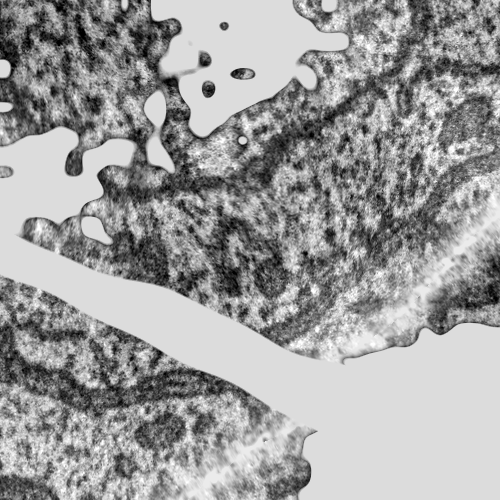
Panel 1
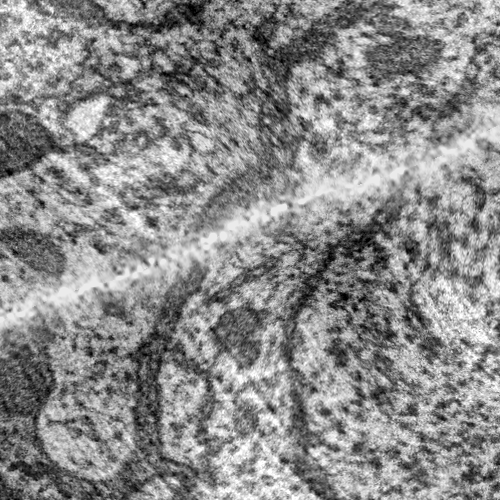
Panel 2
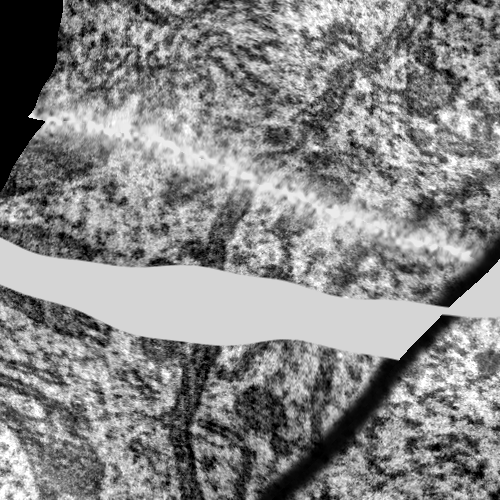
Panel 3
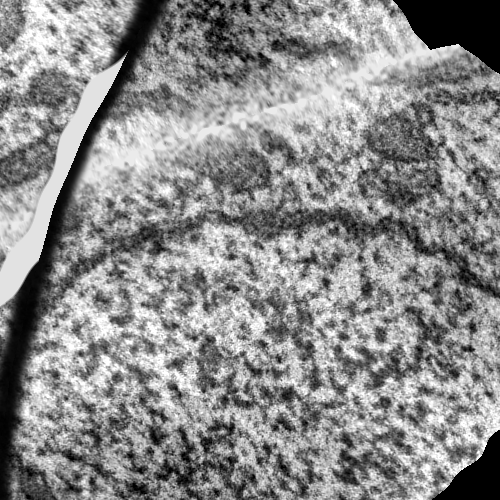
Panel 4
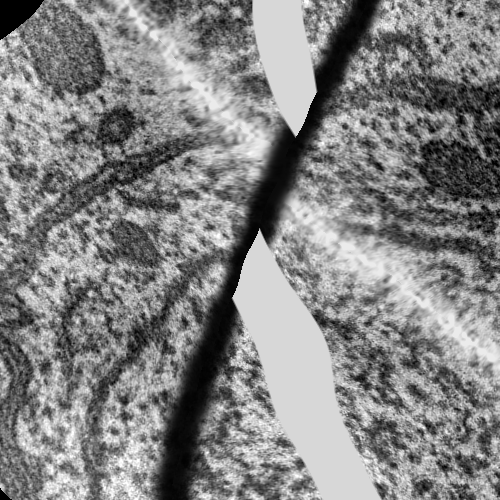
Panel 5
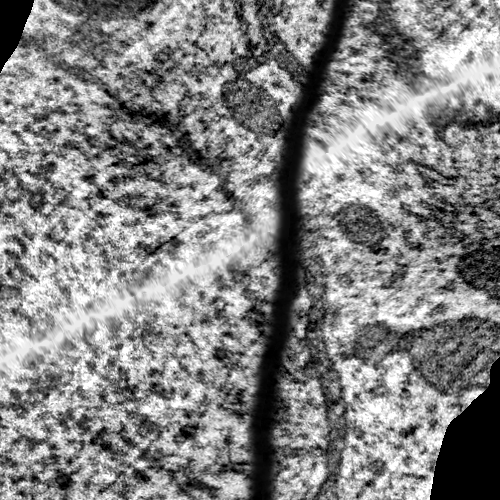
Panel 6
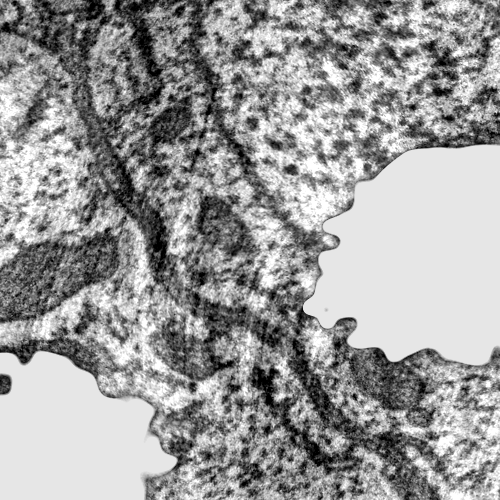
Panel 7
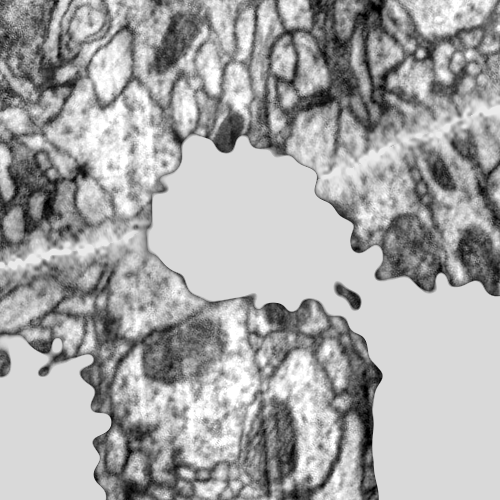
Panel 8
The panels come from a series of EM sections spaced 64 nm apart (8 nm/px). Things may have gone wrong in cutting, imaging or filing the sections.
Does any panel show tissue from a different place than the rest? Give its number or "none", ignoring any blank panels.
8

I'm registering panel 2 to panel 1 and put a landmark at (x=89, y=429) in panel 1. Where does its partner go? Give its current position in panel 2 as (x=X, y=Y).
(x=125, y=351)

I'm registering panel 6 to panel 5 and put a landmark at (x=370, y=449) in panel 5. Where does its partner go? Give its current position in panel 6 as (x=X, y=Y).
(x=12, y=317)

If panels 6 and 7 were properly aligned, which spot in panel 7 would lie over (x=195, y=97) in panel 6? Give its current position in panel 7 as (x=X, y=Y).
(x=451, y=370)

